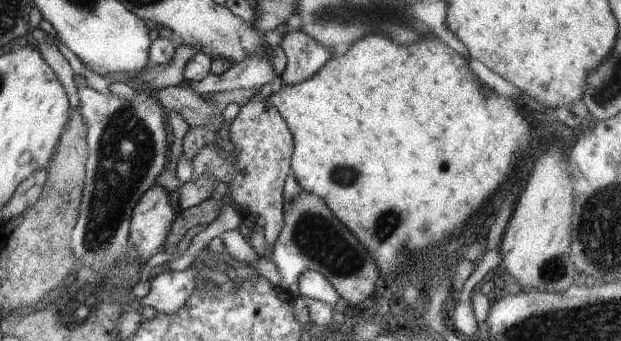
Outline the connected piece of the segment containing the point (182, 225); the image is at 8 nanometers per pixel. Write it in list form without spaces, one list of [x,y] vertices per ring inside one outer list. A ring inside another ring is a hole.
[[[210,197],[196,206],[184,209],[177,214],[176,220],[172,223],[171,231],[167,238],[165,250],[171,252],[182,240],[186,232],[198,224],[207,224],[207,226],[216,220],[220,214],[221,202]]]

